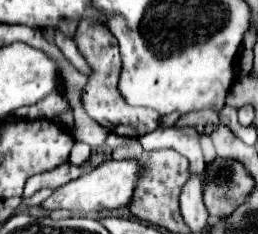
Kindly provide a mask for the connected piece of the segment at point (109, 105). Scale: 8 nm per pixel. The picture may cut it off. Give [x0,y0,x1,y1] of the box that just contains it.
[74,20,160,138]

